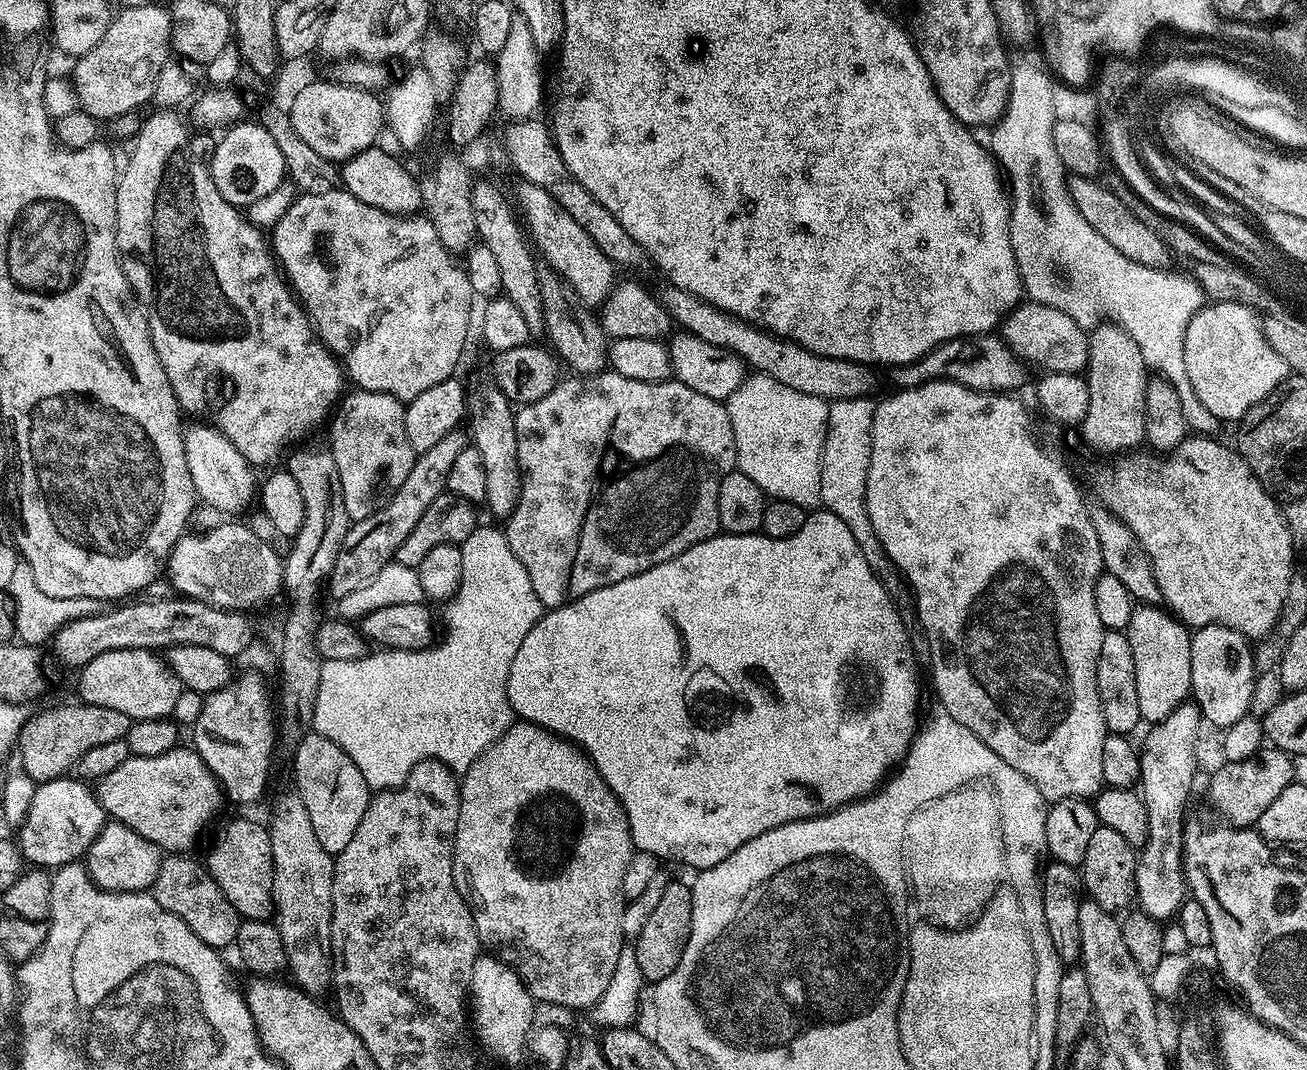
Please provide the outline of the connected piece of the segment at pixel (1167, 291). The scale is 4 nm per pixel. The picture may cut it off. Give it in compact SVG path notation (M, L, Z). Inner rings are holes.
M1020 60L1011 65L1012 87L1008 90L1008 105L1004 107L1004 115L996 121L992 132L992 144L990 143L990 152L994 157L997 165L1002 169L1003 175L1012 183L1012 192L1010 188L1010 219L1008 225L1010 226L1010 242L1014 250L1014 258L1016 264L1020 268L1020 279L1022 281L1023 291L1026 293L1027 299L1034 304L1045 304L1046 306L1054 306L1058 310L1062 310L1066 314L1070 314L1070 318L1074 318L1074 322L1091 326L1091 324L1099 325L1101 323L1100 316L1108 315L1109 321L1115 322L1124 331L1130 334L1130 338L1134 338L1134 342L1138 342L1138 346L1142 350L1142 358L1148 363L1149 369L1153 373L1156 372L1161 381L1166 382L1170 387L1178 392L1179 401L1182 402L1182 411L1185 414L1185 420L1188 423L1189 429L1193 433L1201 436L1215 437L1216 431L1222 428L1222 422L1214 414L1210 414L1210 410L1206 410L1206 406L1202 406L1202 402L1198 402L1198 394L1194 394L1194 386L1190 386L1190 378L1186 375L1186 354L1184 347L1186 346L1186 326L1190 326L1190 318L1194 318L1194 314L1198 314L1198 310L1203 308L1206 303L1206 297L1203 290L1199 286L1199 282L1193 279L1191 275L1183 276L1180 272L1168 272L1164 268L1151 268L1142 262L1134 262L1134 258L1126 258L1126 254L1120 253L1117 248L1110 246L1110 242L1106 242L1106 238L1102 238L1102 234L1098 234L1098 230L1093 230L1090 222L1086 222L1086 218L1082 218L1082 214L1078 214L1078 206L1074 206L1074 198L1070 198L1068 193L1068 181L1066 179L1066 169L1060 164L1059 156L1054 150L1054 139L1051 132L1054 130L1057 118L1054 114L1053 103L1051 102L1051 90L1054 85L1054 80L1051 75L1039 63L1031 64L1028 60ZM1061 268L1066 275L1069 276L1067 280L1064 276L1056 276L1056 271Z

